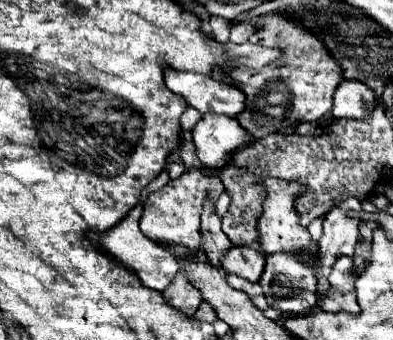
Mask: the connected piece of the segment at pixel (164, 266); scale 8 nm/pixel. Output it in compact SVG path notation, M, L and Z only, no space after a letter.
M164 169L162 175L154 183L150 183L150 187L142 193L140 205L134 207L134 211L130 215L126 215L126 219L122 219L122 223L118 223L118 227L114 227L114 231L110 231L110 235L102 235L102 247L106 247L112 255L118 255L118 259L122 259L126 263L126 267L134 267L134 271L138 271L138 277L142 279L142 283L146 283L146 287L154 287L160 291L170 285L174 275L180 271L180 265L162 245L158 245L158 243L146 239L146 235L142 235L142 231L138 229L138 215L140 215L142 203L146 201L146 195L150 191L156 191L158 187L166 185L168 181L170 181L170 177L168 171Z

